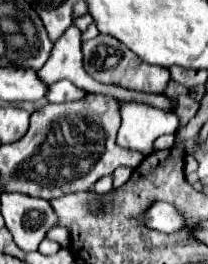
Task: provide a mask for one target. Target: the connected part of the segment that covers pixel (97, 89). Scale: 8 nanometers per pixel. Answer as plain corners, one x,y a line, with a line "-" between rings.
71,25
63,37
59,37
53,45
53,51
51,51
51,57
47,59
47,63
37,71
37,77
41,77
43,83
47,85
53,85
55,81
61,81
61,79
69,79
71,83
75,83
79,89
87,91
87,93
109,93
109,95
117,97
118,99
126,101
139,101
150,104
154,107
163,109
164,111
171,111
171,99
163,94
151,94
145,92
133,91
130,89
123,88
118,85
101,85
97,81
93,81
87,71
83,69
83,53
81,53
81,31

